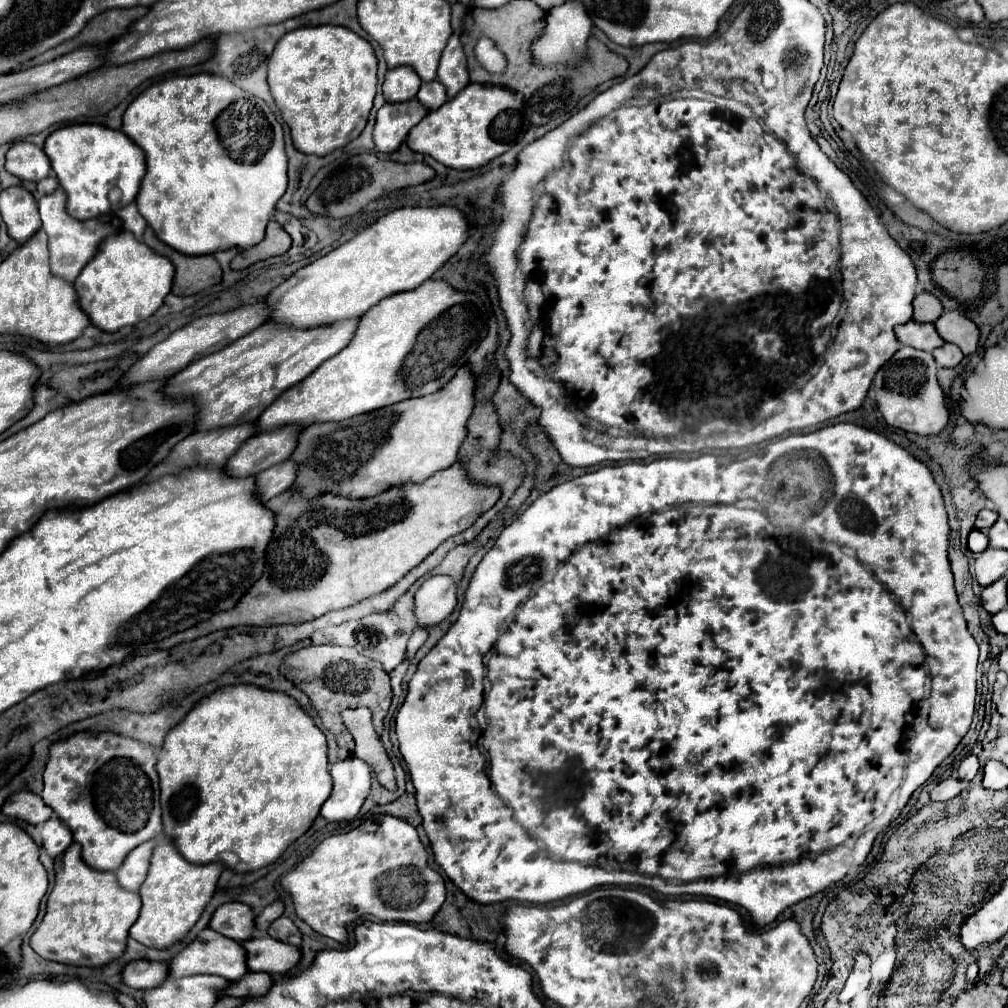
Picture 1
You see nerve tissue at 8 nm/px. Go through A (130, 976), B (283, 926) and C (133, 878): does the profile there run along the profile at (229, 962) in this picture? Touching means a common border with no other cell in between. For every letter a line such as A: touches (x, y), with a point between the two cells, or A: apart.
A: touches (168, 969)
B: apart
C: apart

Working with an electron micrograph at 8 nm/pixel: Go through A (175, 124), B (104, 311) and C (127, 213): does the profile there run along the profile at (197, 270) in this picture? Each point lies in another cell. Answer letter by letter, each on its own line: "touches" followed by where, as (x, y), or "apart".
A: touches (173, 247)
B: touches (166, 257)
C: touches (143, 233)

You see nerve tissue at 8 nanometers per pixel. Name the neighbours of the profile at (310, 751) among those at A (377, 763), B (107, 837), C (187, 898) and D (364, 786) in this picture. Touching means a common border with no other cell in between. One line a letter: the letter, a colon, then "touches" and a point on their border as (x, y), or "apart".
A: apart
B: touches (159, 793)
C: touches (186, 859)
D: touches (331, 789)

